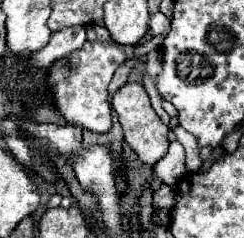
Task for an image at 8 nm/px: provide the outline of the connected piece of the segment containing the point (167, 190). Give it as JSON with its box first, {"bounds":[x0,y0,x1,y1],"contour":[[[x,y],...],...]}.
{"bounds":[153,185,176,209],"contour":[[[162,185],[160,189],[153,192],[153,202],[157,202],[157,207],[166,207],[171,209],[176,203],[176,189],[174,187],[168,187],[168,185]]]}

